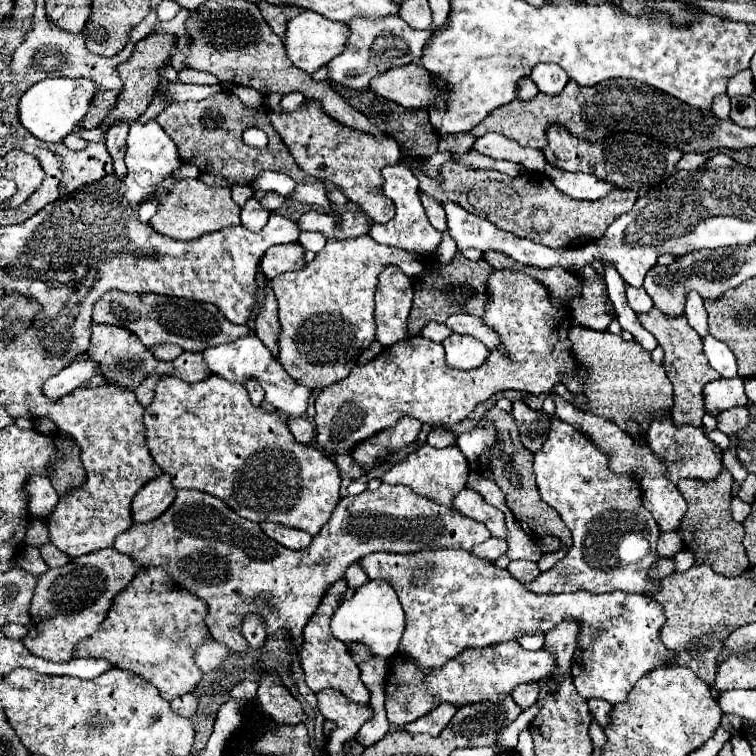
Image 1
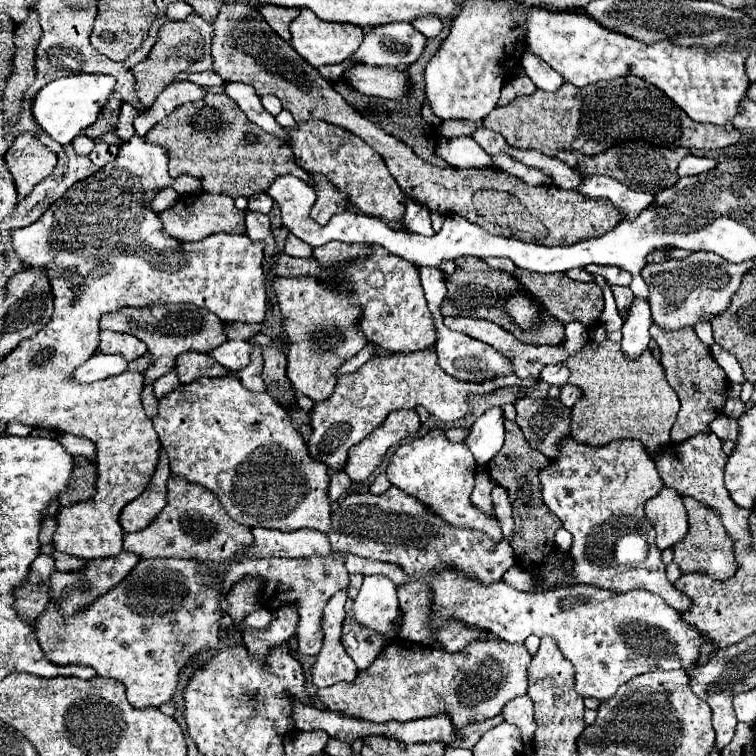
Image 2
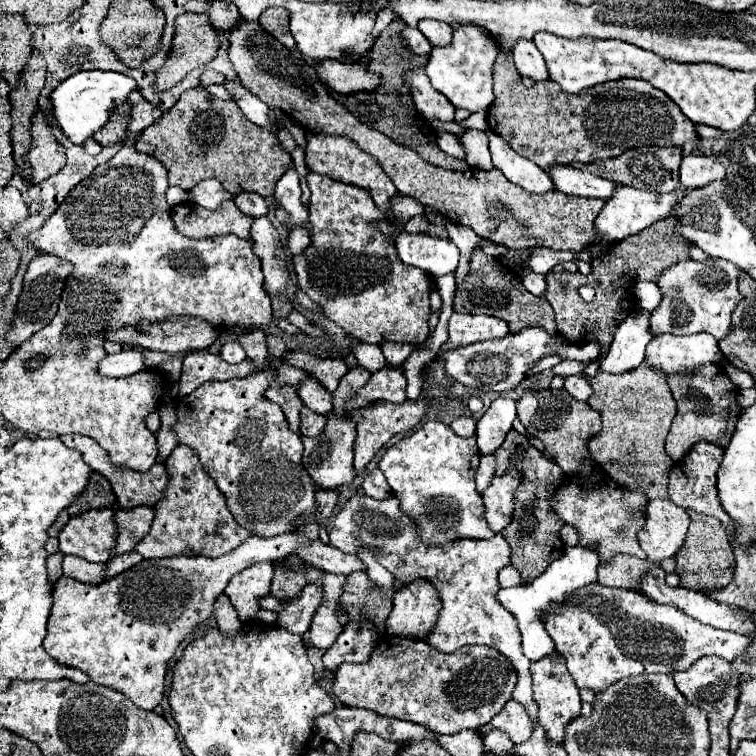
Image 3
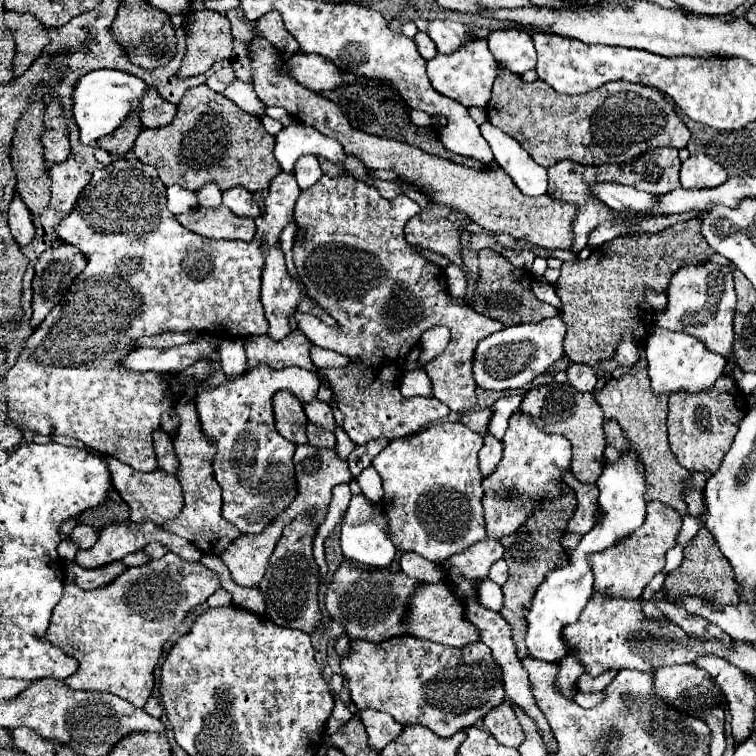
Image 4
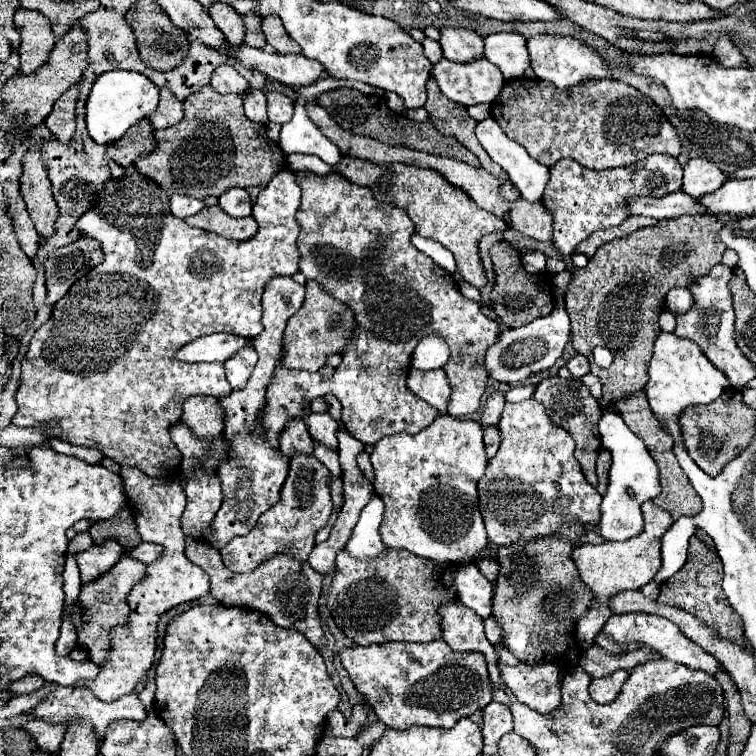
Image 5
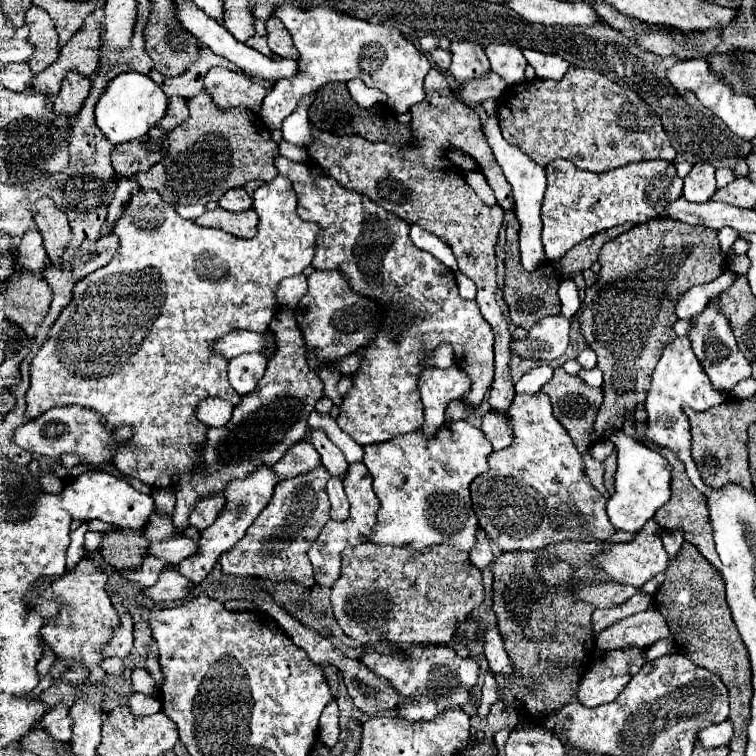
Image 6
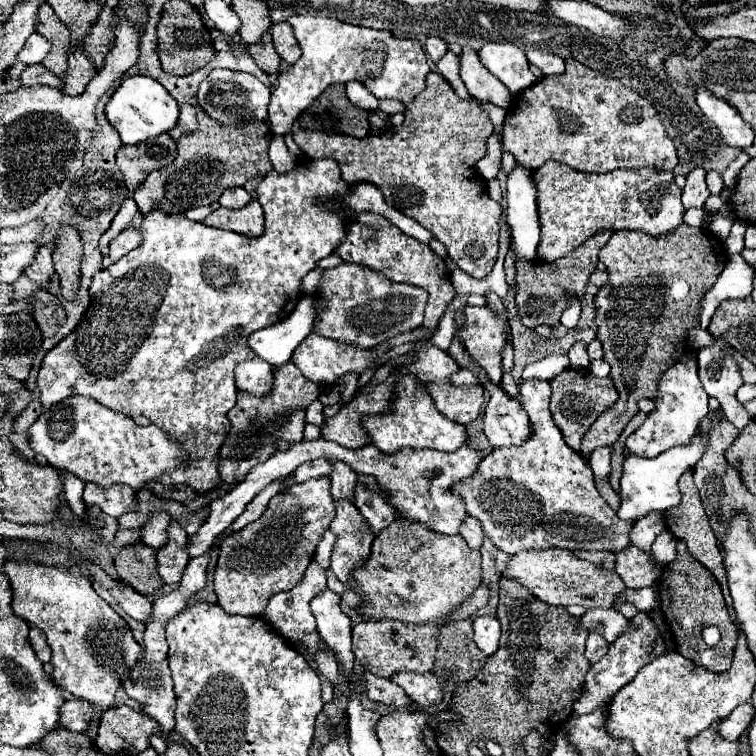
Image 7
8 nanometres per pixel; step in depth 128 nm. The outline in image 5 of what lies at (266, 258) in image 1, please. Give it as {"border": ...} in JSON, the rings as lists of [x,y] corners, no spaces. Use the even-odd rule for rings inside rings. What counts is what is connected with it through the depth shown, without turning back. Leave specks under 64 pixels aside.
{"border":[[[296,172],[298,184],[302,188],[302,202],[296,212],[296,220],[300,224],[298,236],[298,250],[300,262],[298,268],[308,280],[316,280],[330,296],[336,296],[342,304],[346,304],[356,318],[356,334],[346,344],[341,353],[342,362],[334,376],[324,378],[318,372],[304,370],[286,370],[276,366],[276,376],[266,392],[266,408],[262,412],[262,422],[266,428],[268,442],[278,446],[278,436],[288,418],[296,418],[304,414],[304,406],[310,404],[316,396],[334,394],[342,404],[342,420],[346,430],[360,440],[362,444],[376,444],[380,438],[388,434],[418,434],[426,426],[424,414],[424,400],[414,396],[406,386],[406,376],[410,370],[410,356],[426,334],[440,334],[450,346],[450,360],[448,360],[448,380],[452,386],[450,408],[448,414],[458,418],[466,414],[474,414],[480,408],[480,398],[488,382],[488,374],[484,372],[484,352],[488,344],[496,342],[500,334],[498,322],[484,316],[478,302],[464,298],[458,292],[458,286],[444,268],[436,266],[426,254],[418,252],[410,238],[414,234],[414,224],[408,218],[406,210],[378,202],[370,188],[352,184],[344,180],[340,174],[304,174]]]}

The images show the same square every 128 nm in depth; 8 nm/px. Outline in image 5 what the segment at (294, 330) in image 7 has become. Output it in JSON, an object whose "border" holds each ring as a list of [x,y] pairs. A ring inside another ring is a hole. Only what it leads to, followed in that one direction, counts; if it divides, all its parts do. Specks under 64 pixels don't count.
{"border":[[[210,334],[200,336],[188,344],[184,344],[180,350],[176,350],[174,360],[180,362],[224,362],[230,356],[234,356],[240,348],[246,346],[246,338],[234,336],[234,334]]]}

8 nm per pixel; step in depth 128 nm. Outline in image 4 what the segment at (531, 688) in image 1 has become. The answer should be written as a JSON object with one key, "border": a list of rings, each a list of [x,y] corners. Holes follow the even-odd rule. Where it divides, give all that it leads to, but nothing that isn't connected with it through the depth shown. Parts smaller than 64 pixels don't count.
{"border":[[[512,702],[500,704],[484,718],[486,730],[504,746],[519,748],[524,742],[525,735],[514,712]]]}

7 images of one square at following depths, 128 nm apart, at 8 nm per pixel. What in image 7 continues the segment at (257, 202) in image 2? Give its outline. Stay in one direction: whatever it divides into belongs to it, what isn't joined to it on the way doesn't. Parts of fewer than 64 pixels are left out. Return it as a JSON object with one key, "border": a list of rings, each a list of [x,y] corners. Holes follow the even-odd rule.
{"border":[[[228,188],[228,190],[224,190],[224,194],[220,196],[218,202],[224,208],[238,210],[238,208],[244,208],[250,202],[250,194],[244,188]]]}

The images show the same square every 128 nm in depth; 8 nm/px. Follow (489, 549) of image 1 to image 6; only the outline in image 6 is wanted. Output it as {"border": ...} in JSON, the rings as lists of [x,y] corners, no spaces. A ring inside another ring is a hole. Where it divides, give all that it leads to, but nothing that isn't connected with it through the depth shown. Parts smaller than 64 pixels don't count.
{"border":[[[466,420],[444,422],[434,436],[426,436],[424,432],[410,432],[402,436],[394,436],[386,442],[364,446],[364,464],[374,478],[374,492],[378,492],[380,510],[378,522],[368,534],[368,542],[374,544],[390,544],[390,546],[410,546],[416,552],[426,548],[448,544],[458,552],[470,552],[476,544],[478,534],[478,518],[472,508],[470,484],[476,476],[488,472],[488,456],[492,454],[492,446],[482,434],[482,430],[474,428]]]}

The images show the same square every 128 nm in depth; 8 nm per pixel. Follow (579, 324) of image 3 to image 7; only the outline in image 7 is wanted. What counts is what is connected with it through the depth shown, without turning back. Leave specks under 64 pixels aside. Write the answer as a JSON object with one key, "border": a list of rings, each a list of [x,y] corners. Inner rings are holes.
{"border":[[[680,224],[676,230],[662,236],[650,236],[636,230],[618,230],[602,246],[600,260],[606,264],[610,280],[594,296],[596,338],[602,342],[604,360],[610,364],[610,378],[614,382],[614,388],[618,390],[618,400],[612,408],[598,416],[598,420],[582,438],[580,452],[584,458],[590,458],[592,450],[598,446],[612,446],[622,434],[624,426],[630,422],[630,418],[638,412],[638,400],[656,396],[656,384],[660,376],[668,370],[668,366],[676,362],[678,356],[686,352],[686,334],[690,328],[698,326],[696,308],[700,308],[700,292],[716,282],[728,262],[728,254],[722,242],[714,238],[710,230]]]}

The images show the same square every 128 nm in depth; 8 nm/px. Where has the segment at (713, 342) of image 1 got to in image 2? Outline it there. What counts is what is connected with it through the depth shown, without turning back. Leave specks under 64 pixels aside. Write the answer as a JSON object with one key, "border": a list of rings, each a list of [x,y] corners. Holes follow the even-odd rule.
{"border":[[[718,344],[712,346],[712,356],[714,356],[716,364],[726,372],[726,376],[728,376],[730,382],[738,382],[738,384],[746,382],[744,376],[742,376],[742,368],[740,368],[736,356],[732,356],[728,350],[724,350],[724,348],[718,346]]]}

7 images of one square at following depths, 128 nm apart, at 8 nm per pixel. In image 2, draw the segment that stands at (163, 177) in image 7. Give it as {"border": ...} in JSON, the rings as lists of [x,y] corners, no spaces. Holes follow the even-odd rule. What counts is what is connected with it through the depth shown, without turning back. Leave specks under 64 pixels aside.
{"border":[[[206,94],[198,102],[178,106],[146,134],[146,140],[168,148],[172,178],[190,174],[198,178],[208,192],[248,198],[256,192],[266,192],[272,180],[282,174],[292,174],[312,186],[312,176],[296,166],[288,142],[250,122],[228,94]],[[250,132],[260,136],[258,144],[248,144],[244,140]]]}

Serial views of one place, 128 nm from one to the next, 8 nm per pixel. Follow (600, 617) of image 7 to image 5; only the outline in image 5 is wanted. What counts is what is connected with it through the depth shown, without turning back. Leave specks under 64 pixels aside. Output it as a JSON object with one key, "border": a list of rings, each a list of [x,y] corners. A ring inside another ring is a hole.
{"border":[[[634,612],[634,614],[612,614],[608,618],[608,622],[604,624],[602,632],[608,632],[608,636],[616,636],[616,640],[640,640],[642,644],[648,644],[650,648],[654,648],[660,656],[680,662],[692,670],[702,670],[708,674],[716,674],[720,670],[720,662],[710,656],[708,652],[704,652],[698,644],[694,644],[692,640],[688,640],[678,628],[676,624],[672,624],[666,618],[654,616],[654,614],[642,614],[642,612]]]}

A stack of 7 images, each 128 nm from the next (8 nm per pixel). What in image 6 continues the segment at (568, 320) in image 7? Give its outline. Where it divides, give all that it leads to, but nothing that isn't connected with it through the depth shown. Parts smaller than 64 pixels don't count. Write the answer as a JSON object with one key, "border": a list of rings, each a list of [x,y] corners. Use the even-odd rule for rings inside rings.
{"border":[[[566,278],[564,282],[560,282],[560,288],[558,288],[558,296],[560,296],[561,314],[572,318],[578,308],[580,308],[580,298],[578,298],[578,286]]]}

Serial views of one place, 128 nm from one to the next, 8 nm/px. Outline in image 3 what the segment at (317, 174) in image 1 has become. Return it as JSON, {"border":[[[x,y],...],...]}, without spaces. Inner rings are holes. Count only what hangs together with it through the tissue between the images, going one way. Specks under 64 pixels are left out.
{"border":[[[308,132],[306,136],[308,144],[306,144],[306,166],[312,172],[324,174],[324,176],[332,176],[332,180],[344,182],[344,184],[352,184],[358,188],[364,188],[370,192],[374,204],[382,210],[382,212],[390,212],[390,200],[392,196],[399,194],[394,183],[386,176],[386,172],[382,170],[382,166],[362,148],[358,148],[358,144],[354,144],[354,140],[346,138],[346,136],[328,136],[324,132]],[[416,216],[416,218],[410,218],[406,222],[406,230],[408,232],[426,232],[426,228],[428,228],[426,216]]]}

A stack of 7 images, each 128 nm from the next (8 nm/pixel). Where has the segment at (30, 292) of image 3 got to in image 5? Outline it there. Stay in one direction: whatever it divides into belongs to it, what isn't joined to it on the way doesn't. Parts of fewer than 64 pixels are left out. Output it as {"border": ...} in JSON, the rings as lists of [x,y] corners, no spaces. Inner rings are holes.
{"border":[[[86,236],[52,252],[44,262],[48,290],[46,304],[54,306],[68,292],[68,288],[100,260],[100,244],[96,244],[96,240],[88,240]]]}

